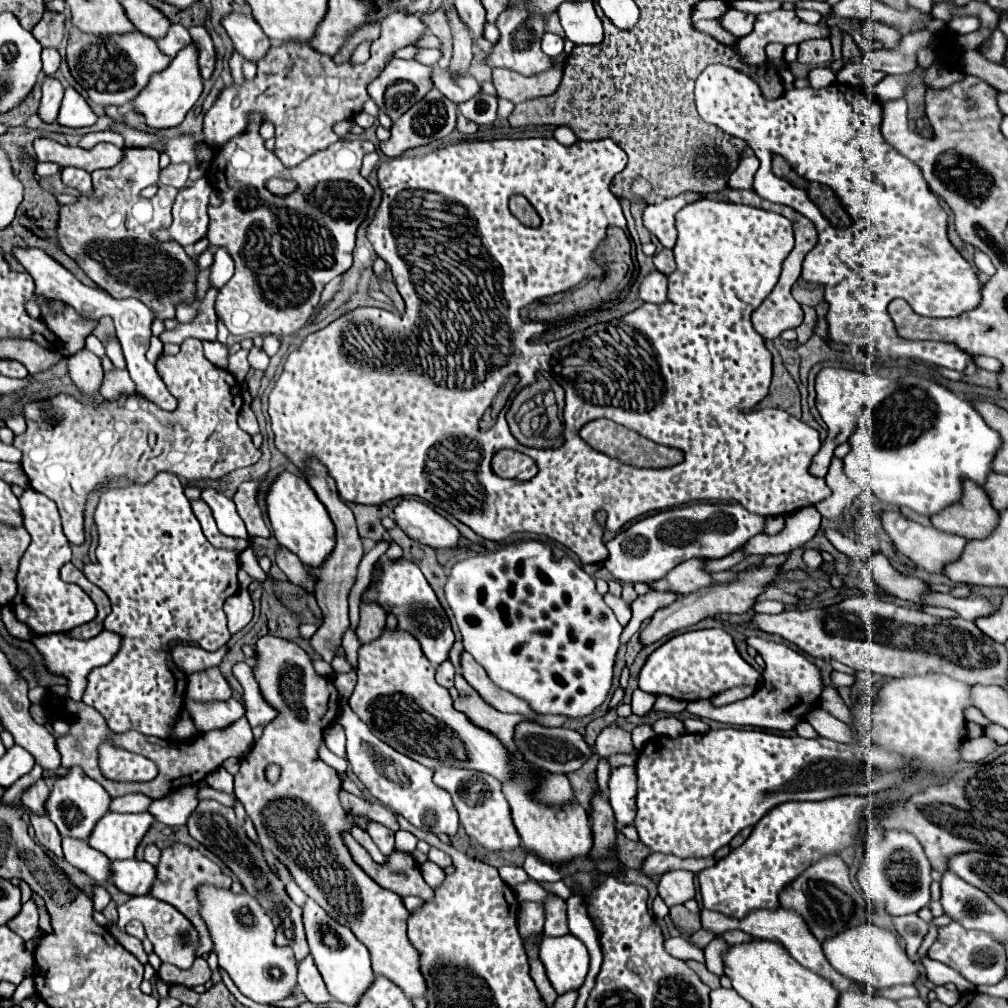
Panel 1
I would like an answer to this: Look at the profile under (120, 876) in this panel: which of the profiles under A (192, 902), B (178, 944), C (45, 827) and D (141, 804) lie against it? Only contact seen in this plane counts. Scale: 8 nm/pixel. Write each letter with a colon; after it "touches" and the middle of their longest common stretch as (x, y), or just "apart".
A: touches (153, 880)
B: touches (140, 895)
C: apart
D: apart

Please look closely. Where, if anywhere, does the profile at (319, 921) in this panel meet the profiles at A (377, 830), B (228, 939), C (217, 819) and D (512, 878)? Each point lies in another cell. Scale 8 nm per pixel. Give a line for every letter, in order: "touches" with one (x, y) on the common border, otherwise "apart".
A: apart
B: apart
C: touches (304, 930)
D: apart

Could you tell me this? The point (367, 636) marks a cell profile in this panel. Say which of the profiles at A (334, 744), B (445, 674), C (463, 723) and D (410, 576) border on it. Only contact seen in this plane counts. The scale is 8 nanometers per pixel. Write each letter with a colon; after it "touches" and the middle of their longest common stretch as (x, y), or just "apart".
A: apart
B: apart
C: touches (375, 638)
D: touches (377, 603)

